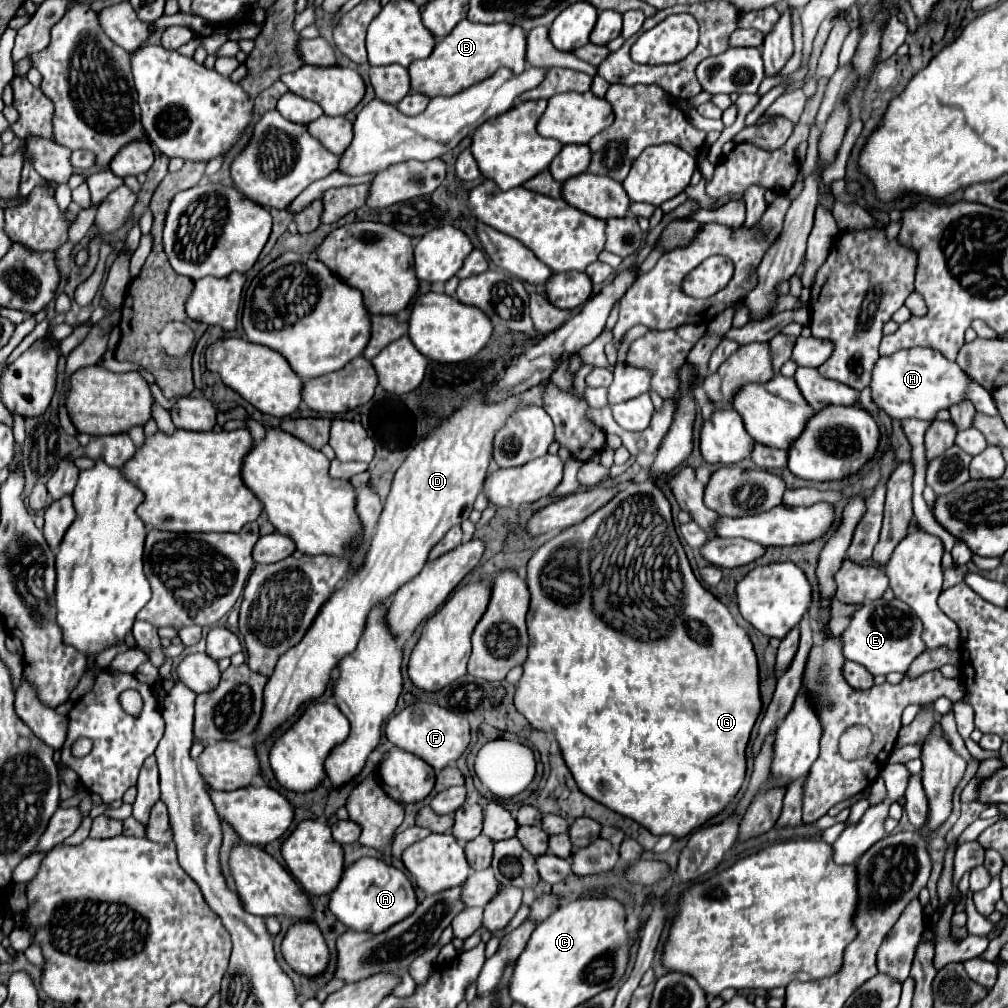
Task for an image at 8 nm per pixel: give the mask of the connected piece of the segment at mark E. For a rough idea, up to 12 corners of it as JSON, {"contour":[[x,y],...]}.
{"contour":[[900,598],[866,602],[842,632],[846,660],[906,672],[926,646]]}

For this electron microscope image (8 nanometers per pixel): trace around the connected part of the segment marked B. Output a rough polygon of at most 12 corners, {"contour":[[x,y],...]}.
{"contour":[[462,20],[408,66],[428,98],[524,70],[526,32]]}

